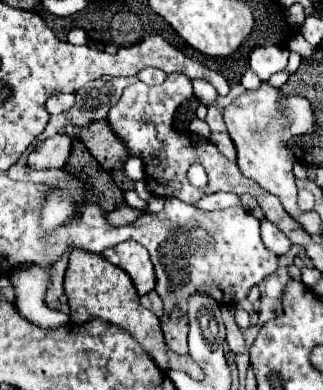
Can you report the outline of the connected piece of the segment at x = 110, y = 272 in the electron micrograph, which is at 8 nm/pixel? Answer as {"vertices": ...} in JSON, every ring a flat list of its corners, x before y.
{"vertices":[[74,249,70,253,70,265,66,269,64,291,68,295,70,321,72,323,86,323,86,321,92,321,92,319,102,319,106,323,122,327,124,331,128,331,140,343,140,347,152,357,152,361,160,369,168,369,160,321,150,309,144,309,140,305,140,301,138,301,140,295,138,295,136,287,132,285,132,279,126,271,108,263,108,259,104,259,98,253]]}

